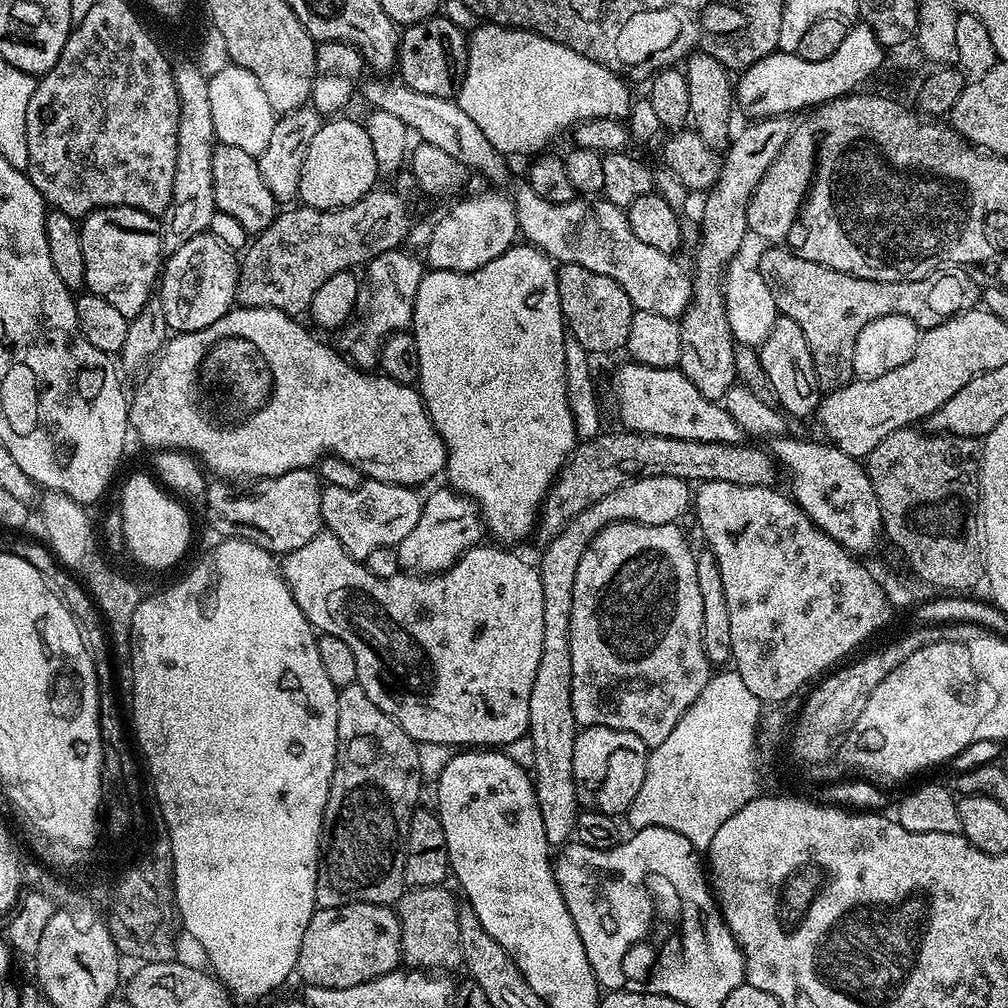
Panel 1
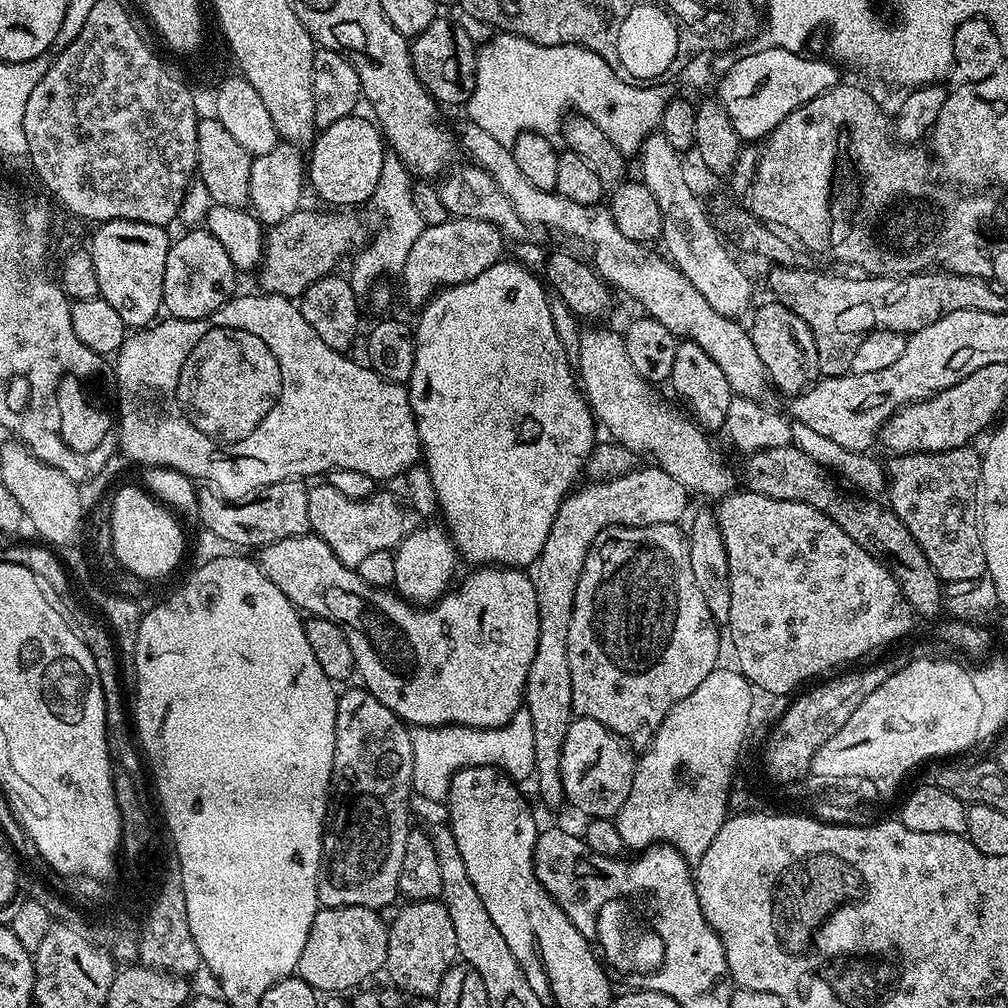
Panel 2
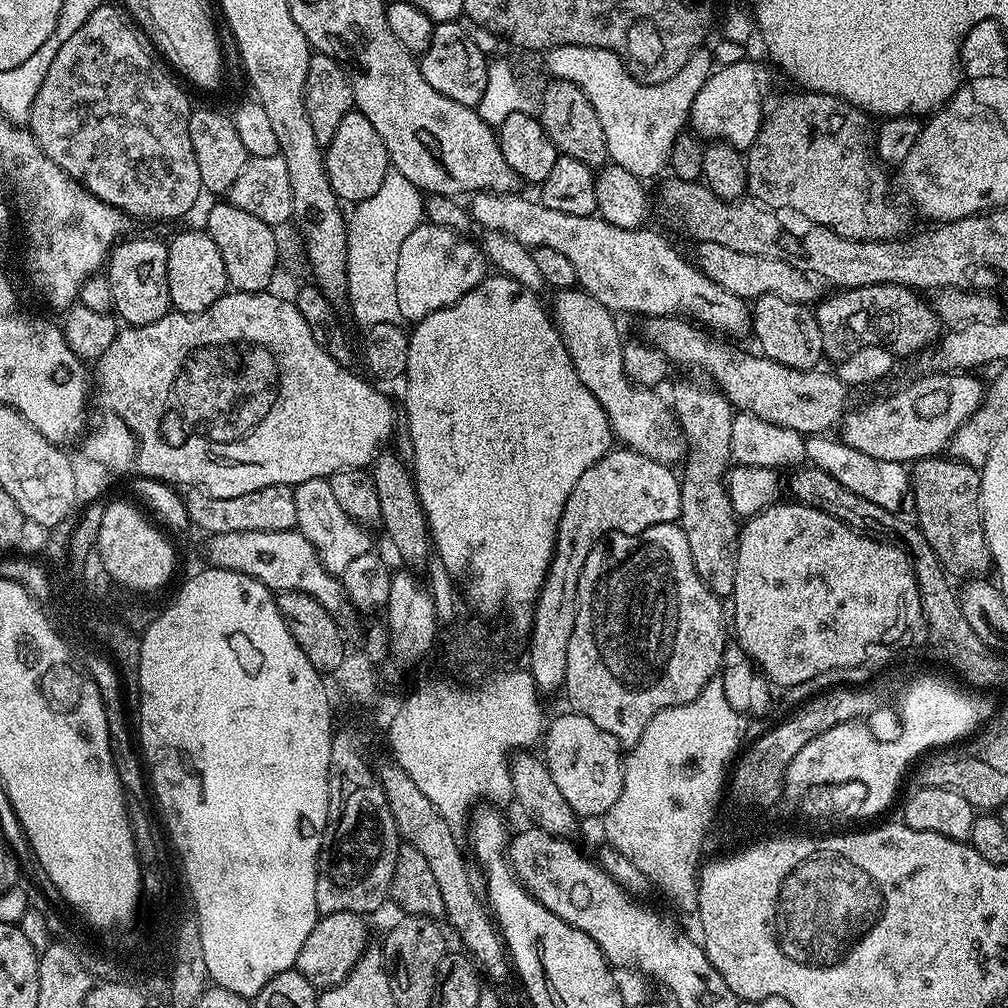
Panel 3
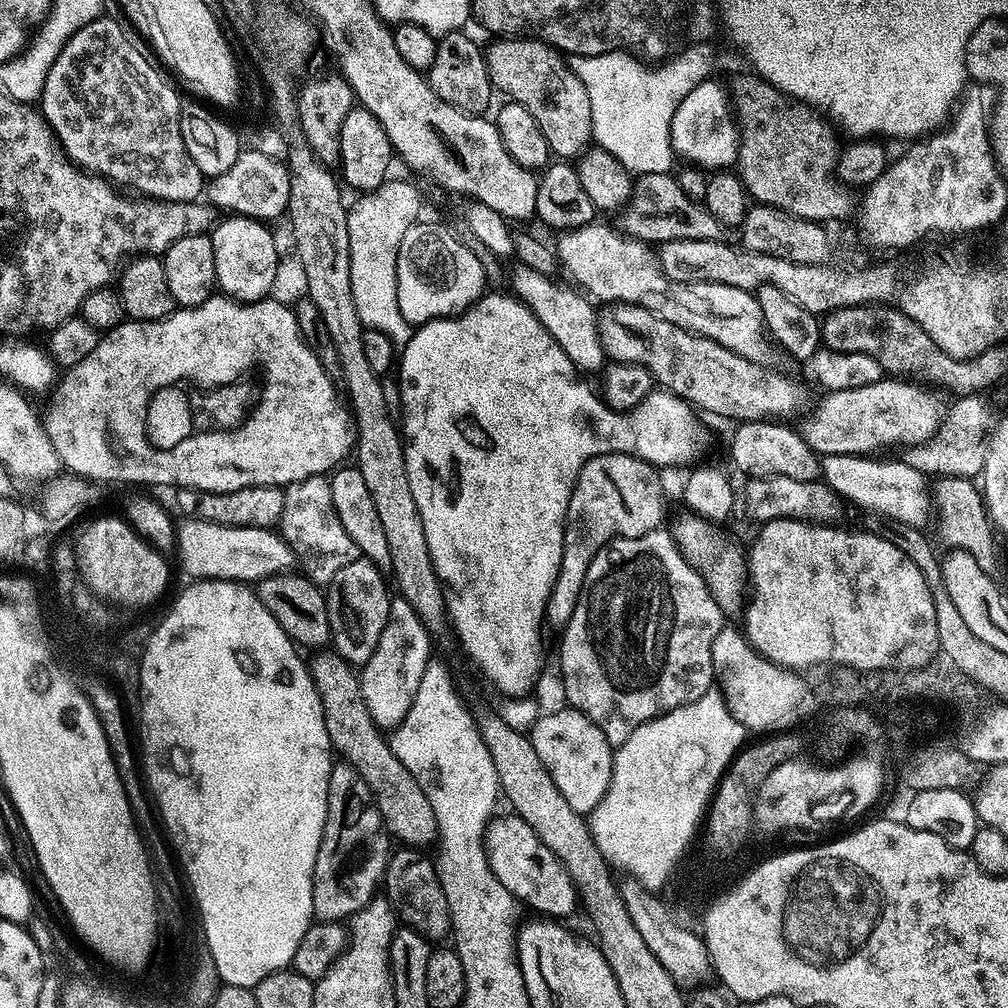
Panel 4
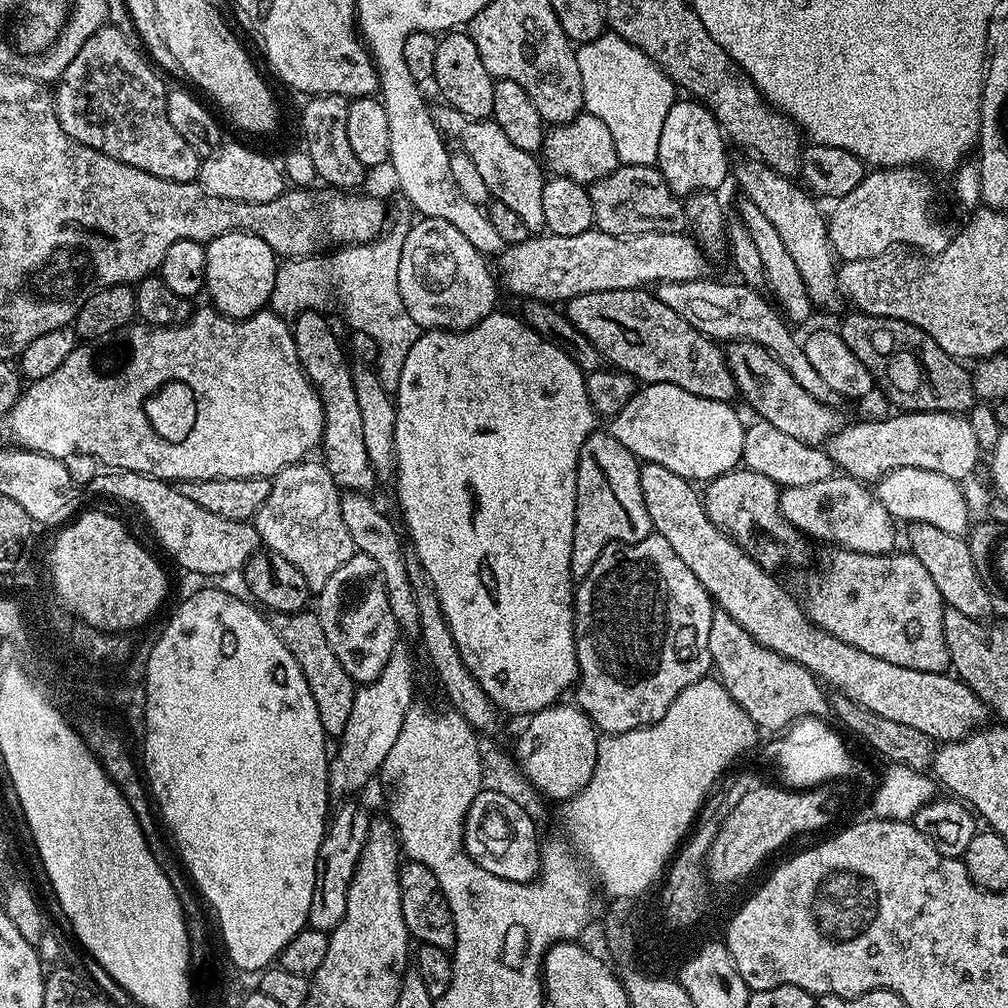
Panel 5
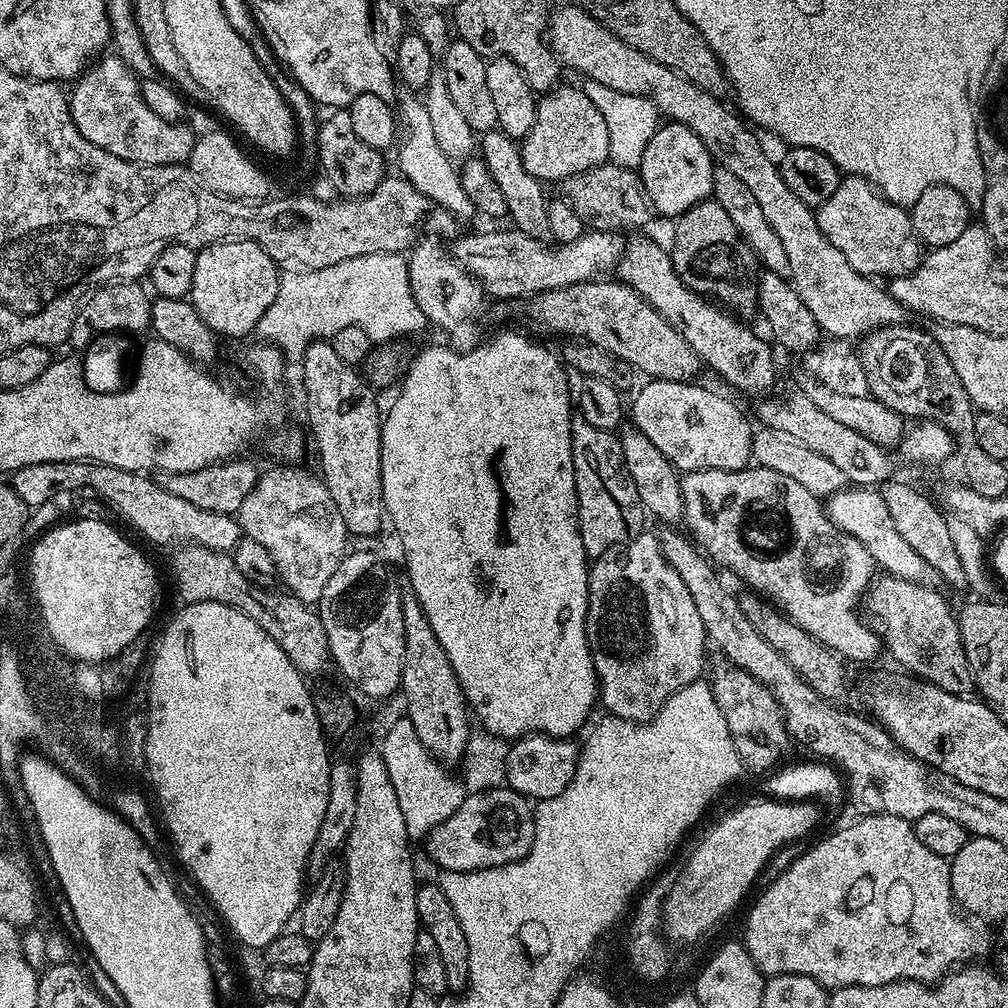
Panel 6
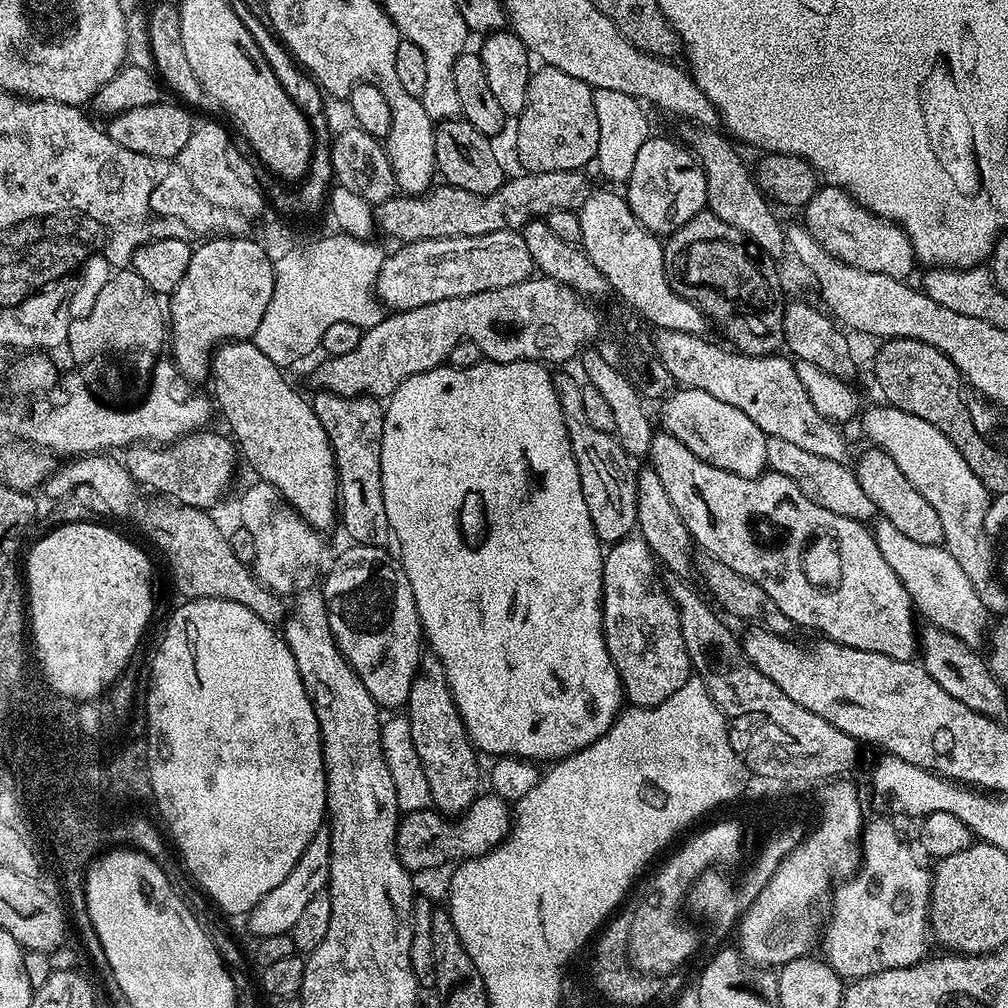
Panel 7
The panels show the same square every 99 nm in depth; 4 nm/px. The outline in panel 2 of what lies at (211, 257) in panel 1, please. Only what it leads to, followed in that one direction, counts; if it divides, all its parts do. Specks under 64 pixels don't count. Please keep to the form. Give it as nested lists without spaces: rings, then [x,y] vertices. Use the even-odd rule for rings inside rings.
[[[188,230],[171,241],[166,258],[166,278],[164,279],[164,308],[174,320],[201,320],[214,314],[237,291],[236,267],[230,262],[230,254],[222,247],[222,242],[206,230]]]

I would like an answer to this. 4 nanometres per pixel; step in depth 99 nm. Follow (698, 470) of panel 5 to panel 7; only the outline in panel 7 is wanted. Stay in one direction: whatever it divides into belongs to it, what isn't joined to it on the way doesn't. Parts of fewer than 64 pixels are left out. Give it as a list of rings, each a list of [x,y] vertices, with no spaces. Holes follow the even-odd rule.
[[[685,387],[673,391],[663,401],[663,404],[664,413],[660,416],[661,422],[664,423],[661,424],[663,431],[678,438],[678,442],[685,444],[695,456],[702,458],[710,466],[718,466],[730,474],[738,474],[739,476],[759,476],[765,471],[768,437],[764,435],[762,430],[758,430],[758,426],[754,426],[754,422],[750,422],[750,418],[746,418],[746,414],[742,414],[742,410],[734,410],[734,406],[706,394],[706,390]]]

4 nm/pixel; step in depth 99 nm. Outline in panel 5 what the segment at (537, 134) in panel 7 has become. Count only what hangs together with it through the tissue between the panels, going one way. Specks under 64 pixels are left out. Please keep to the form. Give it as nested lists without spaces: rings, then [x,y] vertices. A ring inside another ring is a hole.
[[[587,114],[575,116],[568,124],[555,125],[545,135],[542,160],[552,176],[565,176],[585,186],[591,186],[597,180],[606,178],[621,165],[614,150],[614,138],[610,138],[610,130],[606,130],[602,118]]]

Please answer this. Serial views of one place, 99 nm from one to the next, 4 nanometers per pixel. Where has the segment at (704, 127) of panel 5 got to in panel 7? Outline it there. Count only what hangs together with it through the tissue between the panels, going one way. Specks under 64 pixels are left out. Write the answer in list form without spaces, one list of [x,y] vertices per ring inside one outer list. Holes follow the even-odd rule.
[[[649,135],[638,150],[638,159],[634,162],[634,171],[626,182],[626,199],[630,210],[647,232],[655,232],[661,238],[667,238],[677,232],[682,225],[690,222],[698,213],[705,211],[706,178],[700,169],[700,161],[692,155],[692,149],[679,139],[668,136]]]

